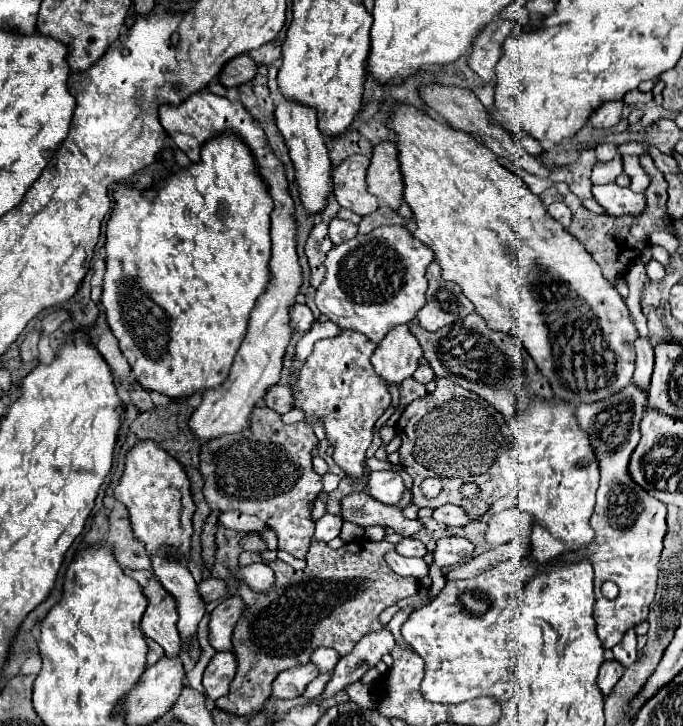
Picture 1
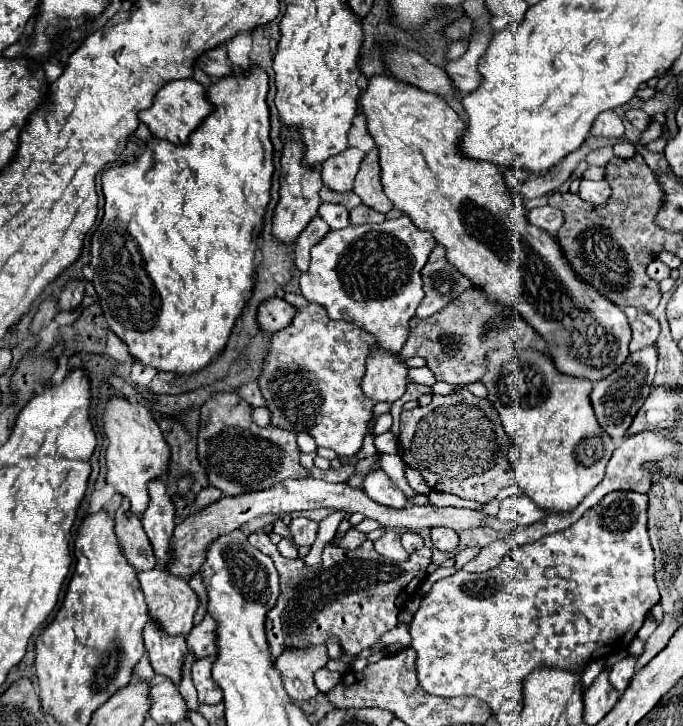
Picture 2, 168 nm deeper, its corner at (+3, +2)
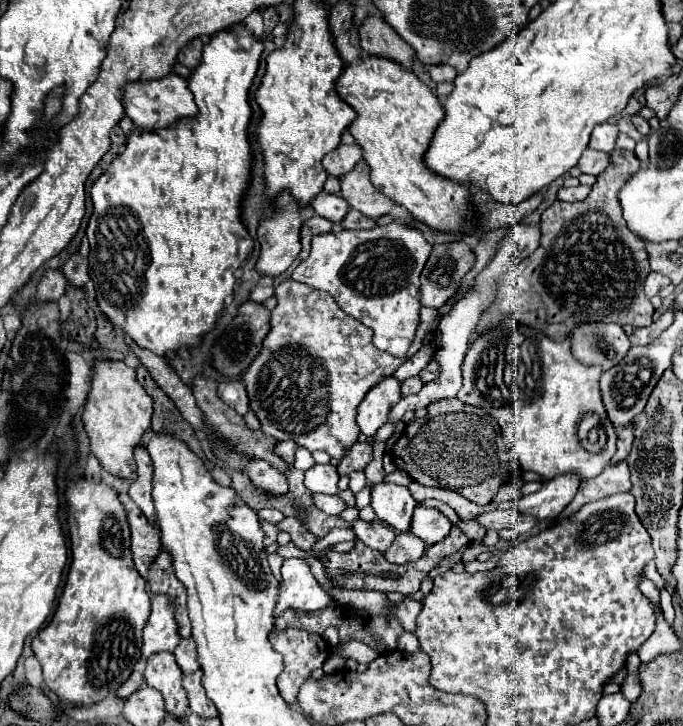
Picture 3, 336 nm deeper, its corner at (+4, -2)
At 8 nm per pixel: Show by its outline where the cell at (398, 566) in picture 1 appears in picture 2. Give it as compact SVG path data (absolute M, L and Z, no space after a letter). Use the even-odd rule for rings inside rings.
M385 529L385 533L377 541L373 541L373 547L377 553L381 553L383 557L389 557L393 561L405 561L409 557L407 551L399 543L397 529Z

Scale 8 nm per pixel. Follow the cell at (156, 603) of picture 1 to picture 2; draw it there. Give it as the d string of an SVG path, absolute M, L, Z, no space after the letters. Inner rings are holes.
M153 621L147 623L145 631L145 647L149 653L149 663L157 675L169 677L173 683L179 685L181 671L183 671L183 659L187 657L187 643L185 637L173 637L165 635Z

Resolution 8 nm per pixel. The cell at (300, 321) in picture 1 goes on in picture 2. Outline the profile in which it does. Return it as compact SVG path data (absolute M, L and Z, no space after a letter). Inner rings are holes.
M279 297L265 299L257 307L257 323L263 331L269 331L269 333L285 329L287 323L293 321L293 315L295 315L295 307Z

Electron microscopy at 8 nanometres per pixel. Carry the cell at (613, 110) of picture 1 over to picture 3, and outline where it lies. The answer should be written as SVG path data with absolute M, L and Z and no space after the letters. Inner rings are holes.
M600 123L598 127L594 127L592 137L590 137L590 147L604 151L604 153L612 153L614 145L618 139L618 127L614 123Z

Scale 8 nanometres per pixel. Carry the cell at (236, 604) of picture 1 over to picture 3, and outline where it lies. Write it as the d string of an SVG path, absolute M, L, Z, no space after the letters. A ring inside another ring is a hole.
M186 637L178 643L178 647L174 649L174 655L176 655L176 663L180 665L180 669L184 673L192 673L196 669L200 669L200 663L198 663L198 653L196 653L196 641L192 637Z

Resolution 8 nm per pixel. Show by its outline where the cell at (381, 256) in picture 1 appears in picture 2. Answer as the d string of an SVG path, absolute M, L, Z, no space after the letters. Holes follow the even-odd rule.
M407 215L379 225L349 225L329 231L311 249L311 265L299 277L301 293L307 301L323 305L331 319L359 323L377 337L383 349L399 353L409 335L409 321L423 299L421 269L433 247L433 235L415 227Z

